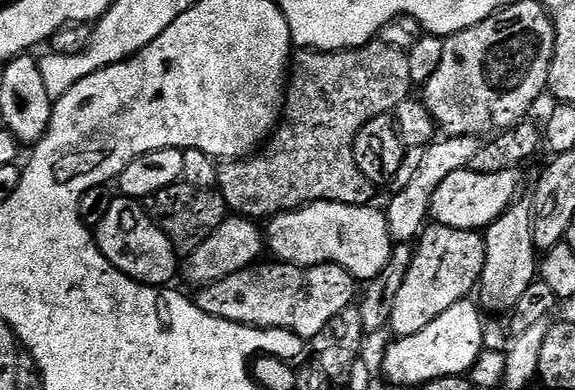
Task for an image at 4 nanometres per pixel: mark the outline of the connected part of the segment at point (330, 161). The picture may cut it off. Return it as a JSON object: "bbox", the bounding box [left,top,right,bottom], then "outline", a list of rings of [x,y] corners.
{"bbox":[217,41,412,219],"outline":[[[375,41],[372,43],[365,43],[363,47],[350,47],[346,51],[315,51],[313,49],[302,49],[297,52],[293,56],[292,62],[288,67],[288,84],[286,87],[286,92],[284,95],[283,102],[283,114],[282,118],[279,120],[273,135],[270,139],[267,140],[267,143],[263,146],[263,149],[259,153],[255,153],[245,159],[238,160],[225,160],[221,162],[218,166],[217,171],[217,191],[219,195],[224,197],[226,206],[229,210],[232,210],[237,216],[241,218],[253,218],[253,219],[261,219],[260,217],[264,217],[263,219],[271,218],[275,215],[282,214],[283,211],[296,211],[300,207],[306,207],[309,203],[343,203],[344,205],[348,205],[349,207],[365,207],[367,204],[371,202],[370,199],[374,195],[374,191],[376,191],[375,184],[370,183],[368,181],[368,177],[364,177],[364,173],[360,173],[360,169],[356,169],[356,157],[354,156],[354,142],[356,141],[356,133],[360,133],[360,129],[364,129],[364,125],[368,125],[368,121],[372,121],[376,117],[380,117],[381,115],[390,115],[393,111],[400,106],[406,99],[411,98],[412,95],[412,84],[410,81],[410,74],[408,73],[408,54],[404,53],[400,49],[393,49],[392,46],[384,45],[381,41]]]}

